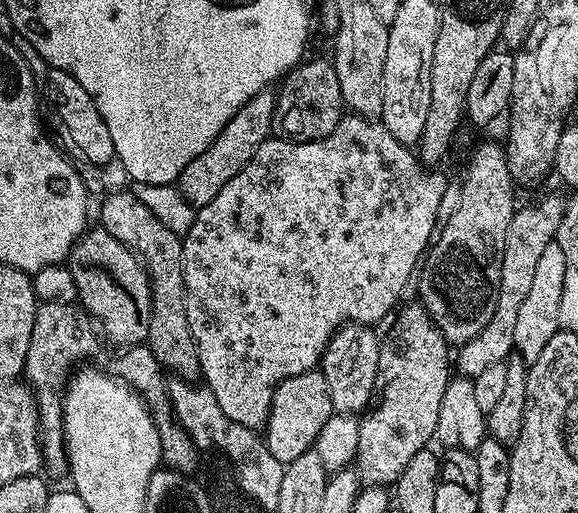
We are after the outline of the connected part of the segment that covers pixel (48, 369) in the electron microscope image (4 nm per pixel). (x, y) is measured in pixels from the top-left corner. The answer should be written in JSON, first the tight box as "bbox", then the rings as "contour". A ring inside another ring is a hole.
{"bbox":[24,301,100,478],"contour":[[[56,301],[39,304],[36,319],[32,323],[32,343],[28,343],[24,381],[32,390],[34,404],[38,407],[42,463],[45,472],[50,472],[54,477],[65,478],[68,473],[66,444],[62,434],[62,399],[66,383],[75,366],[82,363],[77,361],[97,355],[98,337],[100,341],[95,322],[81,304]]]}

